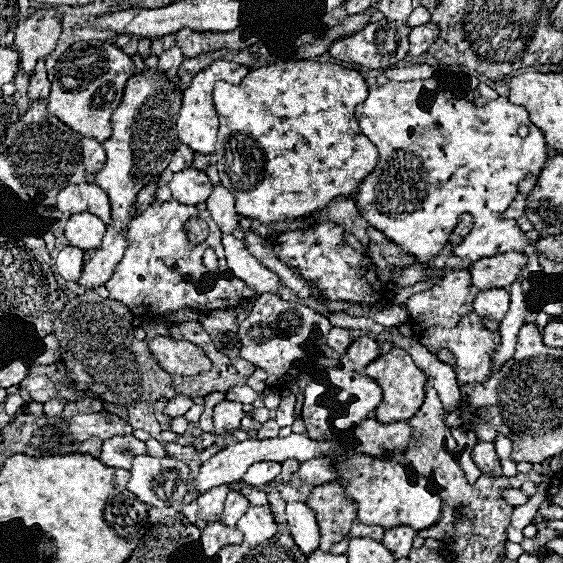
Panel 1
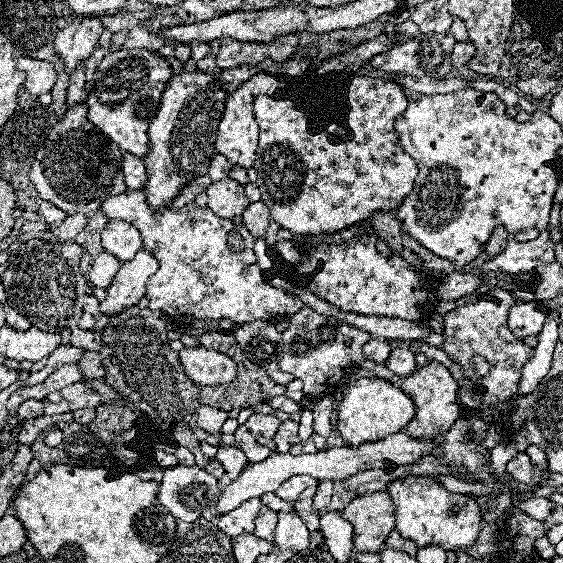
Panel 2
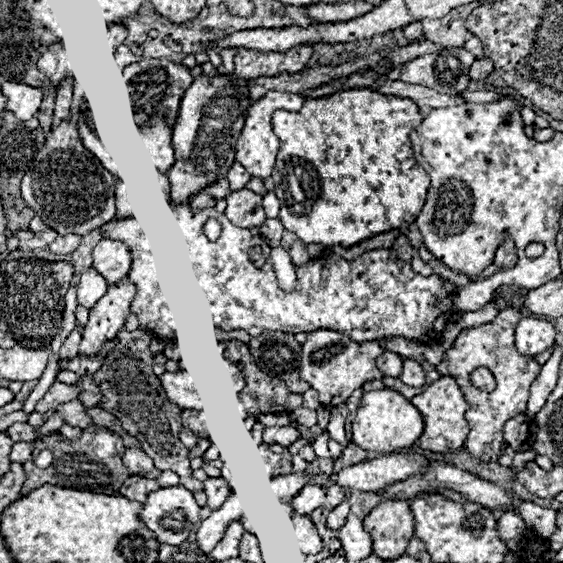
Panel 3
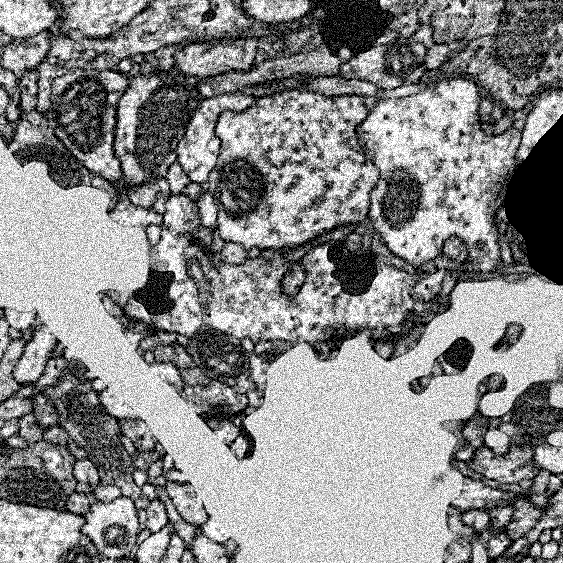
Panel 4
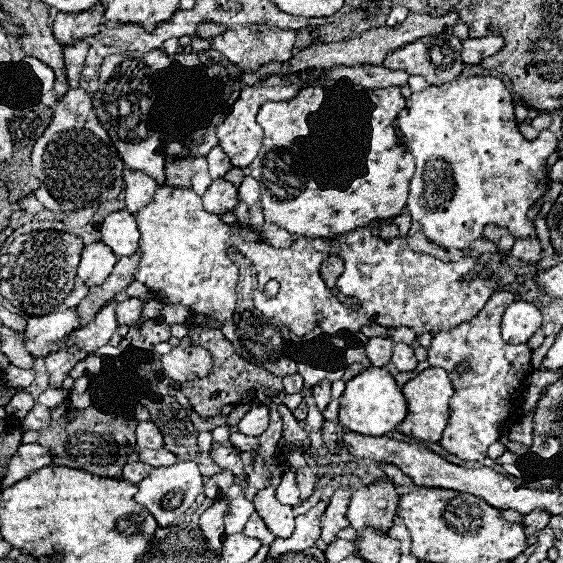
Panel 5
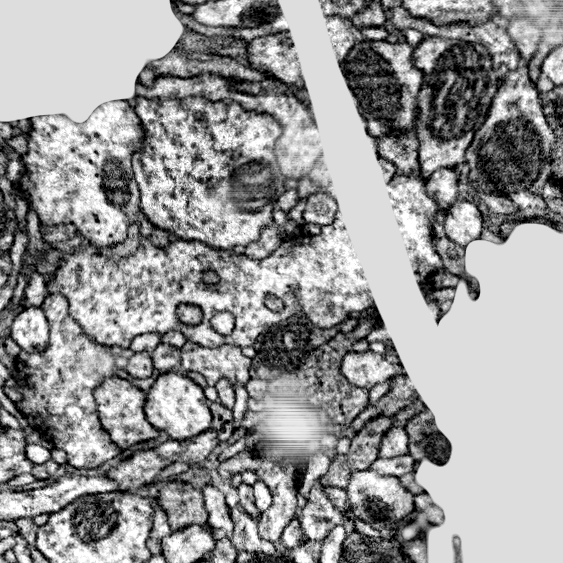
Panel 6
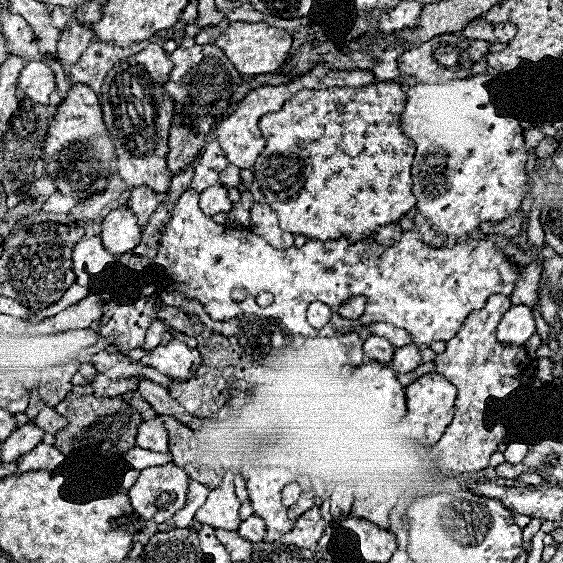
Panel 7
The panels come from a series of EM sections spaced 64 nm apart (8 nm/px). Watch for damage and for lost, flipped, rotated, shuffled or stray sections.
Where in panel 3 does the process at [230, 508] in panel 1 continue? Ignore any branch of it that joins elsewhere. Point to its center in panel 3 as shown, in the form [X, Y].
[248, 548]

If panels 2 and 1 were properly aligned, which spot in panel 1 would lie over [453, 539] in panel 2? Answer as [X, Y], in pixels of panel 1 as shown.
[418, 525]

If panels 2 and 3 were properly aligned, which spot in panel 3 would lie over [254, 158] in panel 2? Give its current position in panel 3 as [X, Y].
[273, 169]

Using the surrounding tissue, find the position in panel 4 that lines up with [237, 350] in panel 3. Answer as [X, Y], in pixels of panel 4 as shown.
[180, 355]

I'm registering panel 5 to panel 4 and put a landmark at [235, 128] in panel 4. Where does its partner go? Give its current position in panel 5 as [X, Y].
[275, 116]

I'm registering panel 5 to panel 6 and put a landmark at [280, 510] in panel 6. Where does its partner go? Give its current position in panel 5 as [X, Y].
[269, 504]

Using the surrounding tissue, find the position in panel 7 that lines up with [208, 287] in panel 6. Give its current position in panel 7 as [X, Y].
[333, 278]

